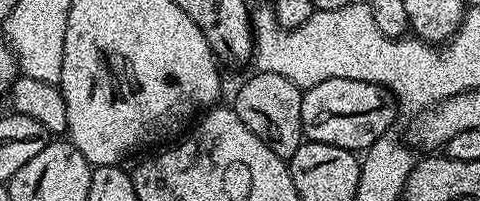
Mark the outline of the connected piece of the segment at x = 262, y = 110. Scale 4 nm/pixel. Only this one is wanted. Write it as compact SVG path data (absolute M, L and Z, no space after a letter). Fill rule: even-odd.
M258 71L238 91L238 96L232 102L232 109L276 153L281 159L290 160L296 149L304 141L302 134L302 118L300 105L302 104L303 88L298 87L288 77L280 77L276 73Z

